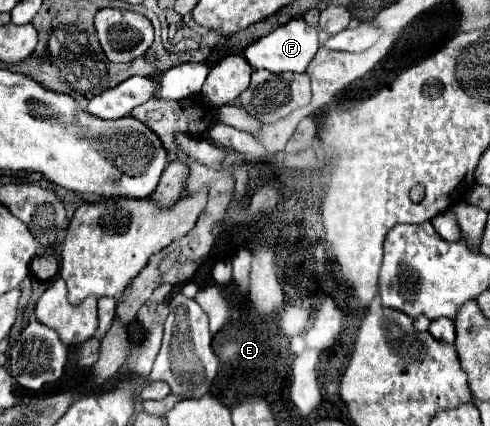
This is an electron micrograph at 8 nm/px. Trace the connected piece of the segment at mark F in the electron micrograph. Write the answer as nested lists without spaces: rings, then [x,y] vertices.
[[[292,18],[284,26],[278,26],[270,34],[266,34],[266,36],[258,38],[256,42],[252,42],[250,46],[246,46],[244,56],[254,70],[264,68],[264,70],[278,74],[278,72],[306,72],[306,66],[310,64],[310,60],[314,58],[316,52],[318,52],[316,28],[308,26],[304,22],[304,18]]]

